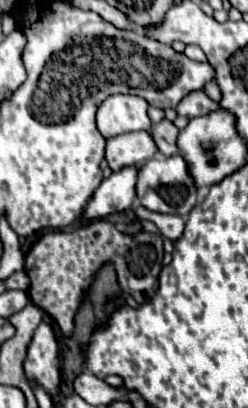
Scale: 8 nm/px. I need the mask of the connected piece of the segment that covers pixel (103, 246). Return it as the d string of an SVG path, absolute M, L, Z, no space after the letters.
M102 219L86 223L74 231L46 233L24 255L24 271L30 277L28 297L34 305L54 317L64 335L70 335L74 315L102 263L114 261L122 291L130 293L138 303L146 303L156 291L156 281L162 271L162 255L164 249L160 235L140 231L138 235L130 237L116 231L112 223Z

